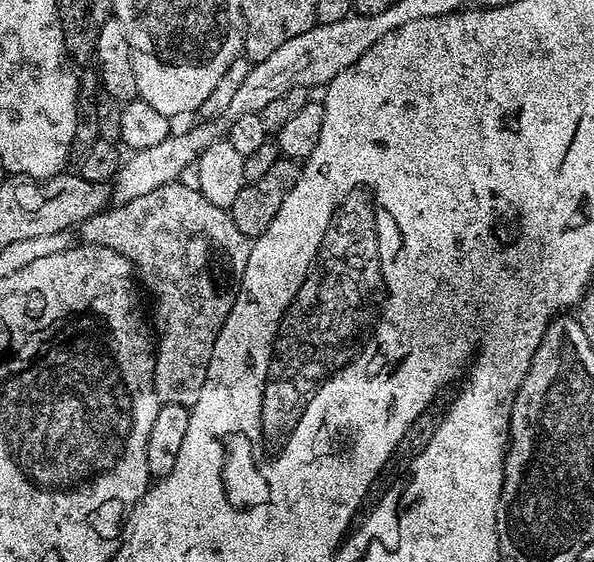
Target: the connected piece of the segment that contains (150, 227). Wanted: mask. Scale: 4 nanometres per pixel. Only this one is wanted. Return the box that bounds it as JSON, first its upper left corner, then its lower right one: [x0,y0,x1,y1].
[79,181,250,407]

